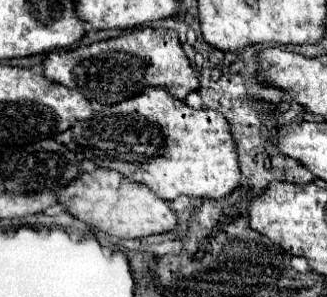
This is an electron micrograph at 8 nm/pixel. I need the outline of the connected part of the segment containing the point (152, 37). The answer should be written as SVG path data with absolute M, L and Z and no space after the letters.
M144 27L88 47L54 51L44 61L44 75L54 83L80 91L84 97L104 107L136 97L144 93L144 89L158 85L166 87L168 93L178 99L186 99L188 93L198 89L198 77L180 45L178 33L162 27Z

